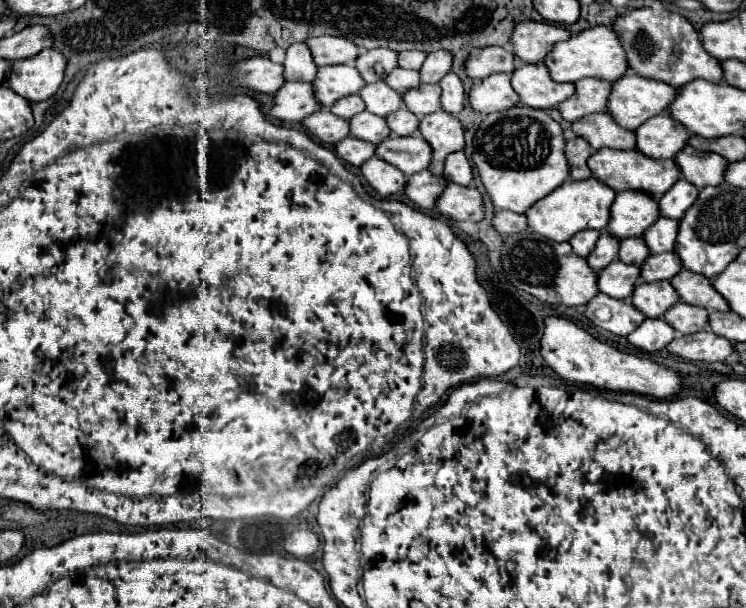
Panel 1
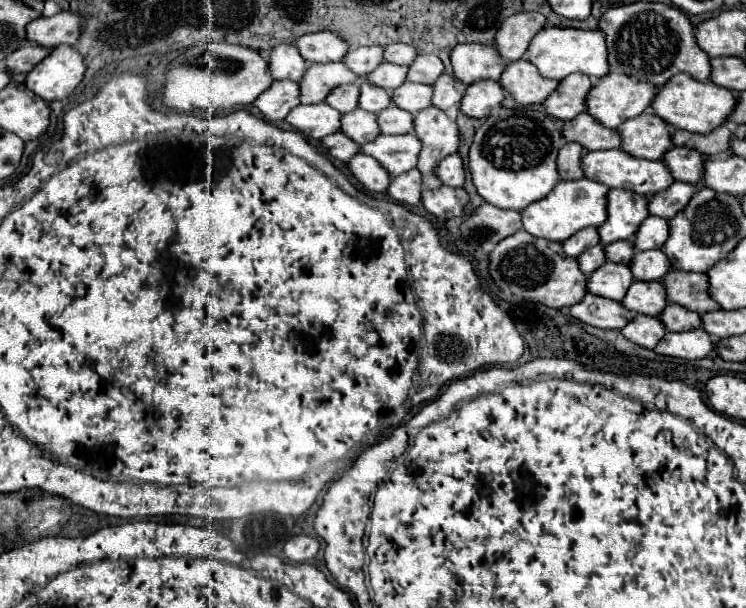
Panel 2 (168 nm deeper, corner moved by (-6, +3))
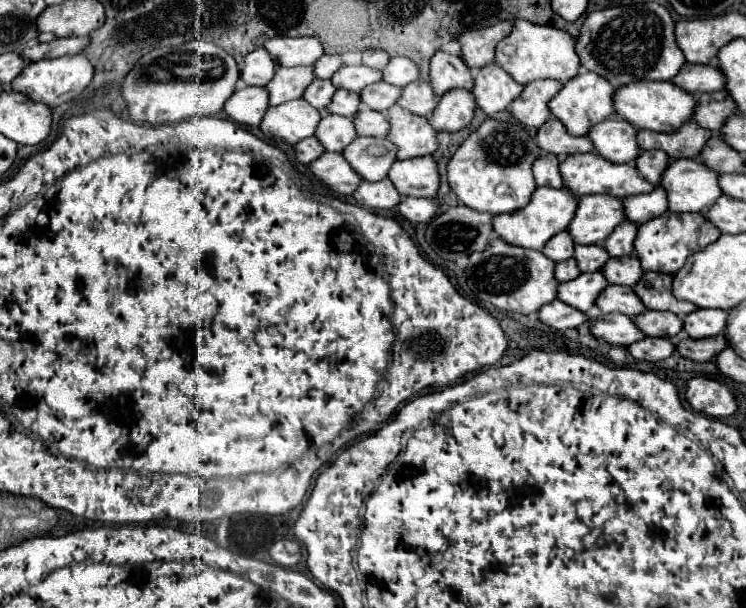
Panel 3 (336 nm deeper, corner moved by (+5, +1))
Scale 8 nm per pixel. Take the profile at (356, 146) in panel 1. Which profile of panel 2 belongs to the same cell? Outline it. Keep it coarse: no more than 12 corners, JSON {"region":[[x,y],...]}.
{"region":[[342,132],[324,136],[326,152],[342,162],[358,154],[360,146]]}

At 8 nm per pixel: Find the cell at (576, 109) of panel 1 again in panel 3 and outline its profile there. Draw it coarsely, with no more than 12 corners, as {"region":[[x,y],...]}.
{"region":[[559,80],[525,86],[511,114],[539,128],[551,118],[549,102],[563,88]]}

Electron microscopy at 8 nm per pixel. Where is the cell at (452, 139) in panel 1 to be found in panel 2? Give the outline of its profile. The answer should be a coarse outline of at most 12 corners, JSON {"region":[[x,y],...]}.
{"region":[[428,106],[414,118],[424,186],[436,164],[458,150],[458,126]]}

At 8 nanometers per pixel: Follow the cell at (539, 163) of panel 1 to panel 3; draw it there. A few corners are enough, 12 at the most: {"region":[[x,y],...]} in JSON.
{"region":[[487,118],[453,154],[457,198],[493,216],[537,188],[541,148],[519,122]]}

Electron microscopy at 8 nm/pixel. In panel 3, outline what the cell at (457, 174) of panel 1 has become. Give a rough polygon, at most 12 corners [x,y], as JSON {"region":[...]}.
{"region":[[433,156],[397,160],[389,180],[401,196],[433,198]]}

